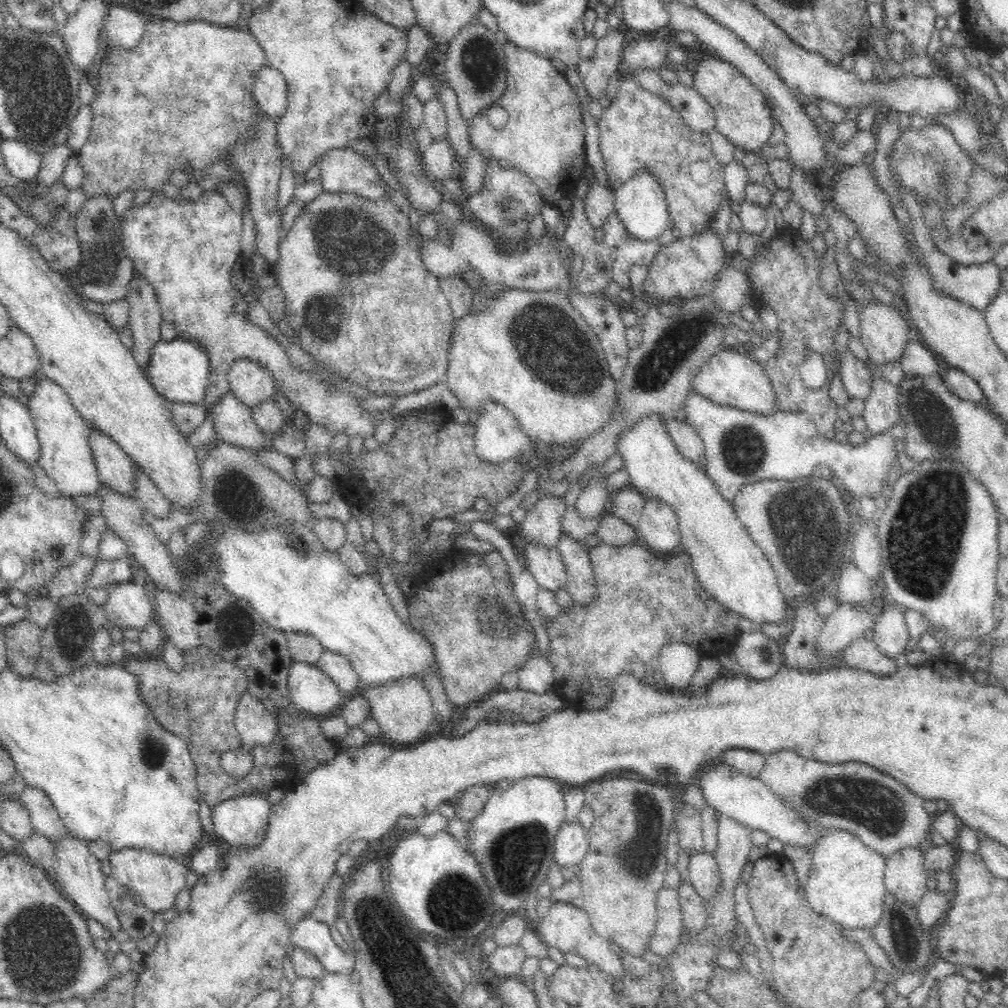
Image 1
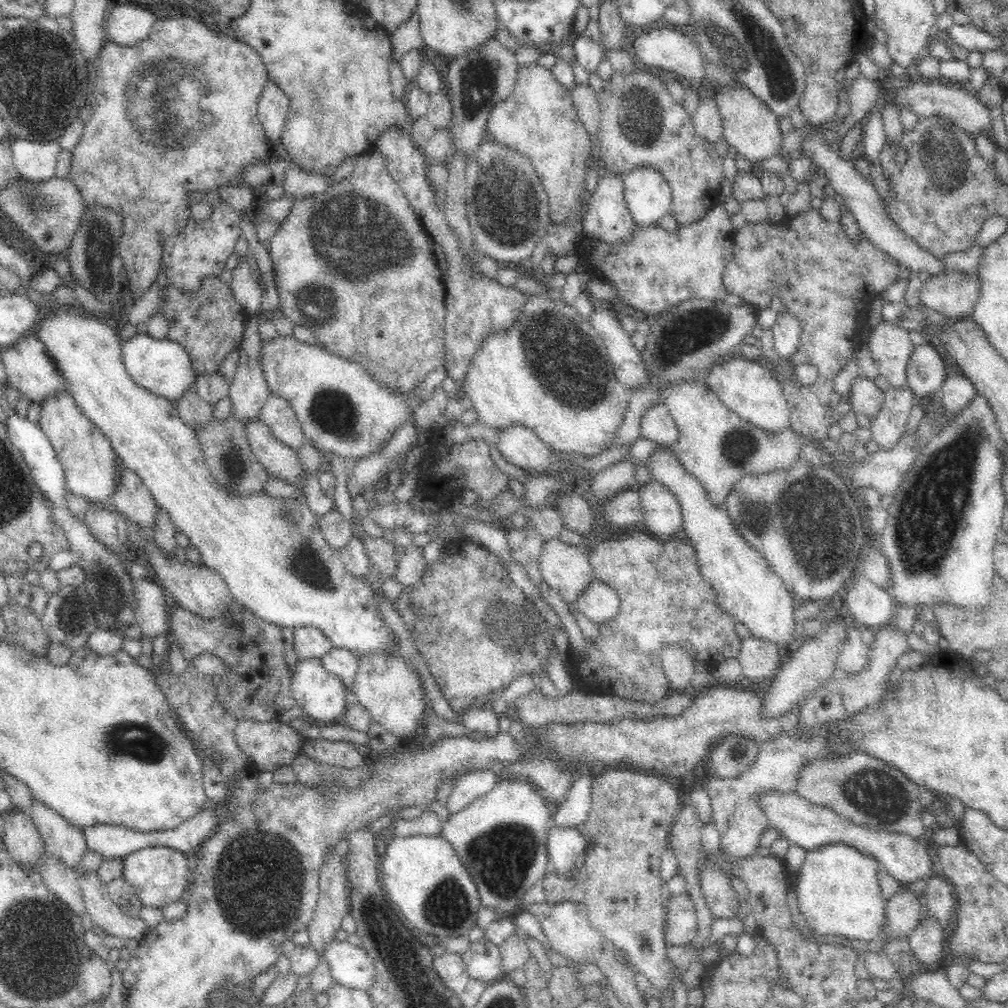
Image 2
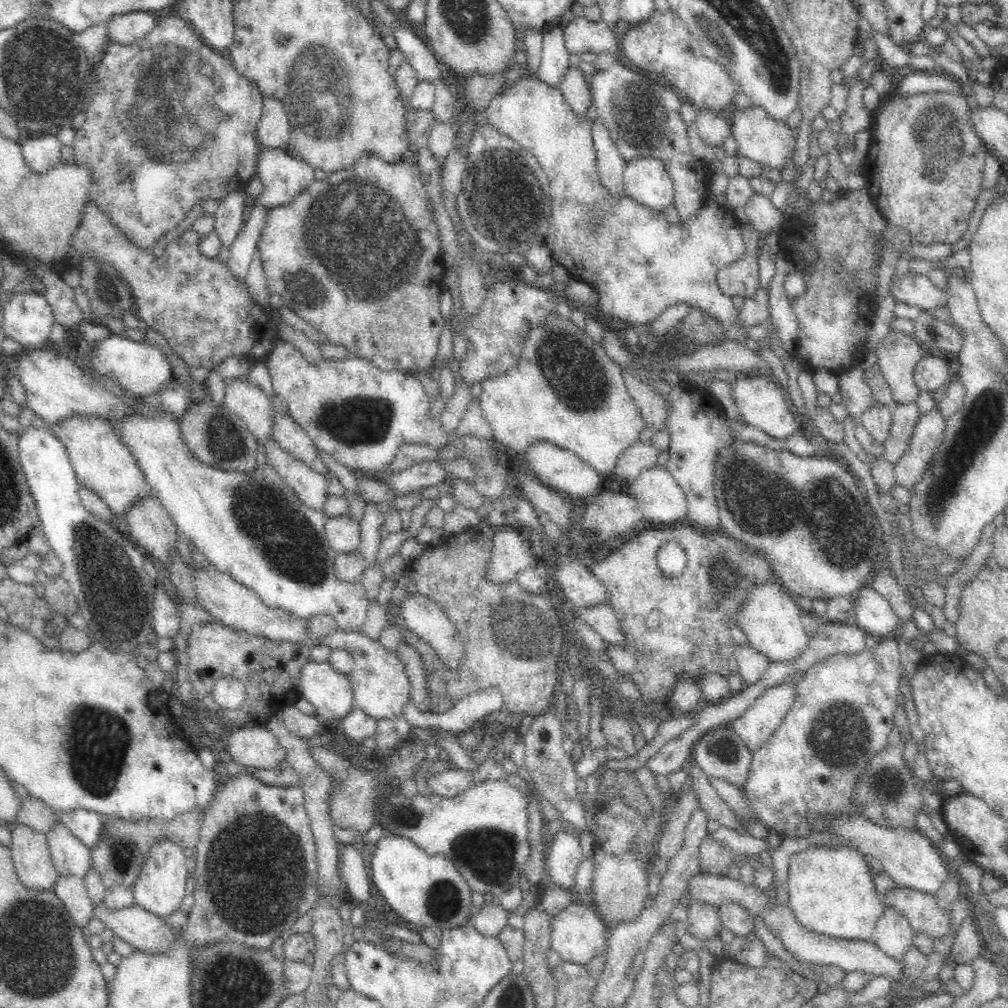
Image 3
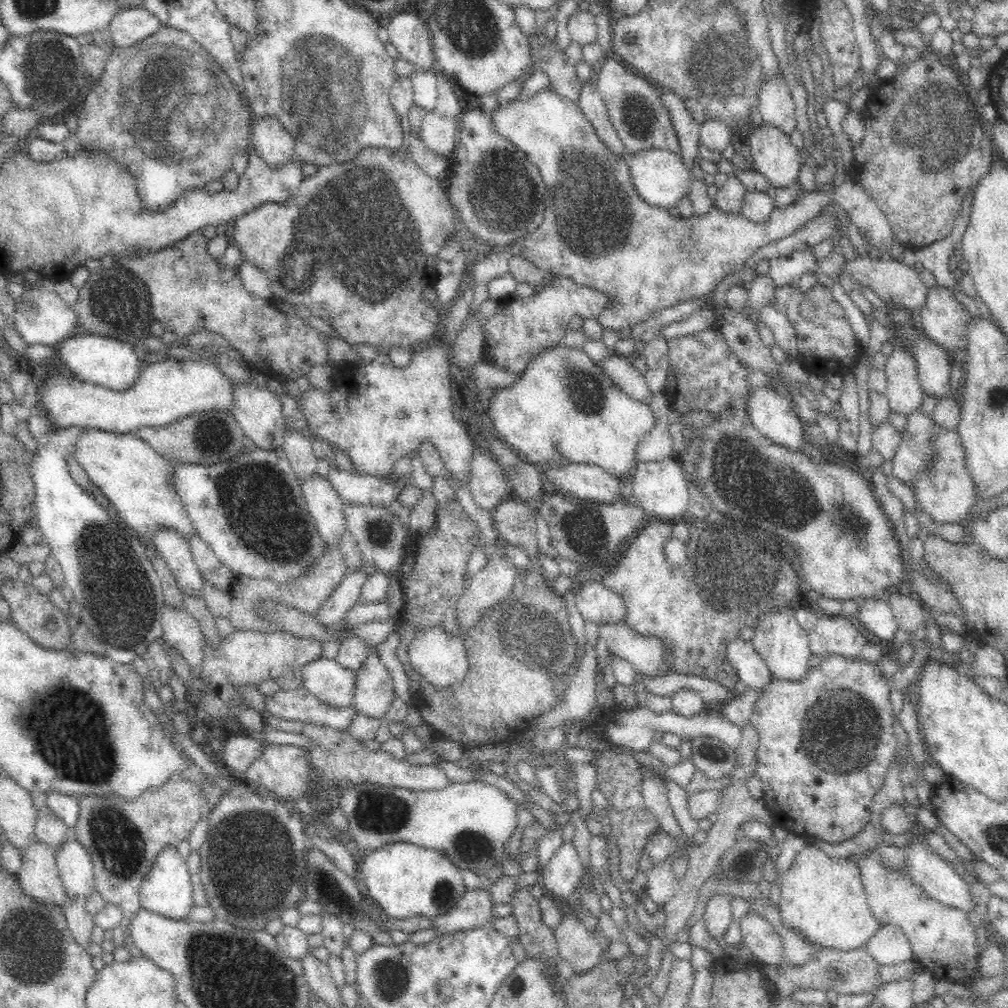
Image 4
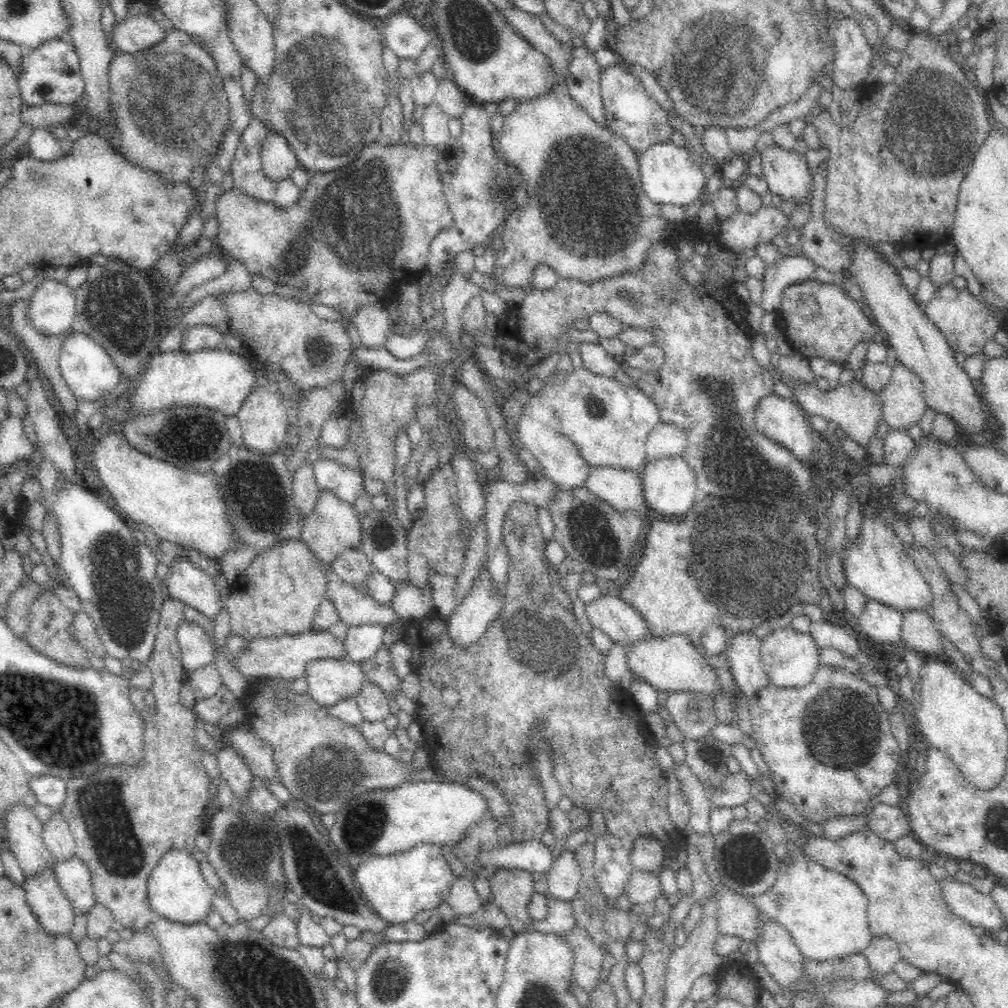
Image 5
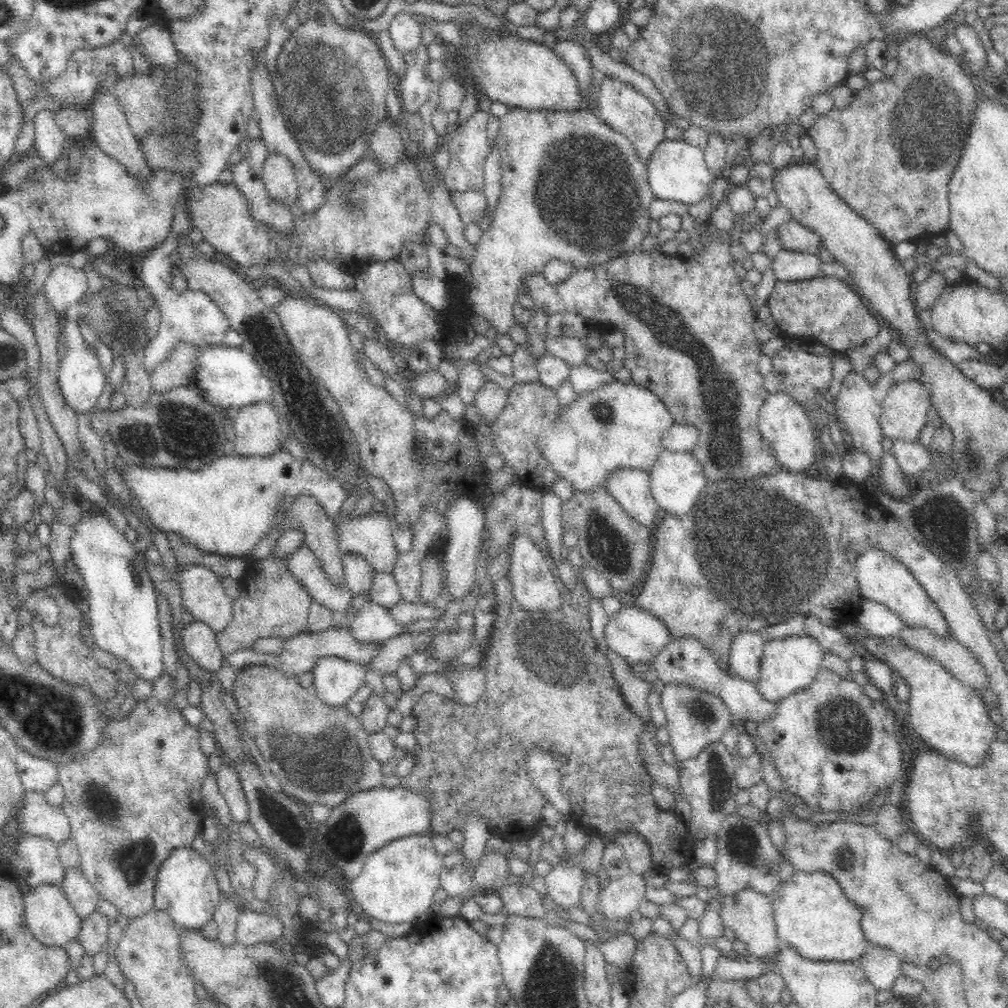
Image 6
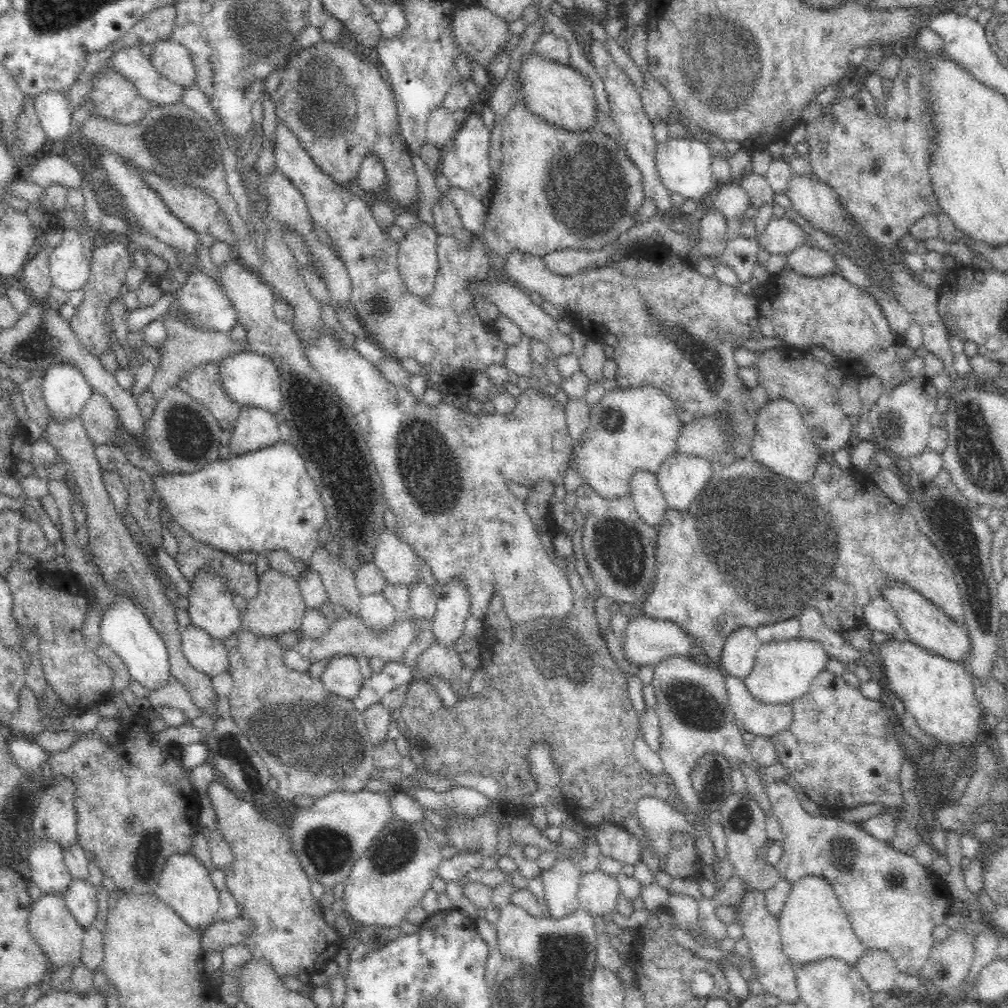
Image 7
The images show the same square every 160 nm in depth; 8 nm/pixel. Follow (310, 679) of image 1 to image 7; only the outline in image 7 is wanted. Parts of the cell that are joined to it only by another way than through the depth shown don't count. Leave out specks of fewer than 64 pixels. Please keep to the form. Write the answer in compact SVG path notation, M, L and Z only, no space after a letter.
M334 656L328 660L325 670L319 679L326 692L351 701L362 685L365 678L360 673L360 667L356 657Z

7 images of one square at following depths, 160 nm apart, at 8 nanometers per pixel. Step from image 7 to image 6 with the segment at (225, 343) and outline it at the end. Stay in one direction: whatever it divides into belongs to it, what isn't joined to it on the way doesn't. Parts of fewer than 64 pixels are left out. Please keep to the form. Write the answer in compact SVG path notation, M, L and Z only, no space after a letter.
M180 344L166 362L154 369L149 375L151 388L156 392L166 392L179 386L185 386L188 376L195 368L195 357L201 348Z

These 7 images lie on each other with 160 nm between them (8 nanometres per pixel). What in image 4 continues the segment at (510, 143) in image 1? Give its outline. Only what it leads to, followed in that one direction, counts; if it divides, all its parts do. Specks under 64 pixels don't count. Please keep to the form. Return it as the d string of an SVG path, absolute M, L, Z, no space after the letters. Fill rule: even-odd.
M549 89L538 92L528 98L518 97L514 98L514 100L510 100L510 102L502 102L502 104L497 102L490 115L497 133L501 134L504 138L507 138L514 146L518 147L518 150L524 152L527 158L529 158L538 168L540 168L539 171L542 176L544 176L544 182L546 182L546 184L552 184L552 194L548 196L548 206L546 206L546 212L541 212L544 214L543 223L531 235L528 235L521 242L523 245L523 254L525 254L525 258L532 261L542 271L552 272L552 274L556 275L556 278L567 277L580 286L586 286L605 294L605 296L609 299L609 306L597 317L598 323L600 323L600 327L602 327L602 329L622 330L622 328L628 328L629 326L632 327L640 322L645 322L648 318L650 318L650 316L653 316L666 308L671 308L680 302L686 300L698 300L701 303L701 309L706 309L713 312L715 315L715 320L717 321L716 324L718 324L718 332L720 332L722 337L725 338L725 342L728 344L730 351L738 357L744 366L750 367L750 370L752 371L779 371L783 374L783 376L785 376L785 378L787 378L787 380L793 380L793 382L807 382L809 374L800 364L798 364L798 362L793 361L781 366L776 364L776 362L772 359L769 347L765 346L761 342L753 320L750 319L745 312L738 313L730 309L728 304L726 306L715 305L712 297L716 293L718 286L723 281L723 278L728 275L728 273L744 270L747 260L759 248L762 248L771 242L776 242L777 240L793 235L799 228L802 228L806 223L809 223L810 220L816 217L821 212L822 208L825 205L828 205L829 202L842 206L848 214L850 220L852 220L852 222L857 226L859 232L863 233L874 244L874 246L880 248L880 250L882 250L882 248L888 248L888 246L890 246L890 242L892 242L892 238L895 236L895 233L890 228L888 219L886 219L886 215L884 215L880 208L878 208L876 202L874 202L874 200L866 194L864 187L852 178L846 178L840 187L838 187L833 193L827 193L825 190L814 190L811 193L806 192L806 194L795 205L788 205L784 209L774 209L771 212L771 217L765 223L752 223L752 221L748 221L748 219L746 219L746 217L744 217L744 215L740 212L726 213L718 210L715 206L708 210L706 214L694 214L688 215L687 217L679 216L676 218L673 217L667 209L650 206L650 204L642 200L642 197L638 195L636 189L634 189L632 183L630 182L630 175L628 175L628 166L626 164L628 157L624 160L624 162L618 162L614 159L614 156L611 156L610 149L608 149L608 147L606 147L606 145L598 139L598 135L594 132L592 125L590 125L587 118L584 116L584 113L578 104L557 96ZM610 180L614 182L614 186L616 186L618 190L612 190L612 192L610 192ZM576 198L578 198L578 200L576 200Z

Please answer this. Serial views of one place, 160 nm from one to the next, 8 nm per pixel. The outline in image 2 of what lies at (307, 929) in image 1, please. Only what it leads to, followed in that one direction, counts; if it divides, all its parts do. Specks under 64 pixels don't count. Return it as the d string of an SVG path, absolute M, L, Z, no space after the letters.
M332 938L324 948L320 958L328 964L333 982L348 988L368 990L374 980L374 963L366 955L364 949L356 947L348 941Z

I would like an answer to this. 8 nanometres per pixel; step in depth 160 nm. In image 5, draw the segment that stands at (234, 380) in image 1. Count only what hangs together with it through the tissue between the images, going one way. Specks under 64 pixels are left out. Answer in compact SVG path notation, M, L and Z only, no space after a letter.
M254 386L250 394L246 396L242 408L235 415L242 429L243 444L252 451L262 453L273 453L280 450L286 444L285 438L290 426L287 422L287 413L287 406L276 389L269 386Z

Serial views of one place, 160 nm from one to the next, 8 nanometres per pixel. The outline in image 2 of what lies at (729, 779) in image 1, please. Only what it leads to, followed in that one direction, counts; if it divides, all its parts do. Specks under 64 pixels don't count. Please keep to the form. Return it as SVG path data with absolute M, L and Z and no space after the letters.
M769 791L757 799L757 806L766 816L770 828L778 832L778 839L786 840L790 846L798 846L804 851L812 851L826 844L844 843L850 845L864 854L878 859L883 870L895 882L911 883L930 876L932 861L928 857L923 842L913 840L904 834L891 834L890 832L873 832L861 828L850 820L841 818L828 808L814 806L808 800L803 800L794 793L782 791Z

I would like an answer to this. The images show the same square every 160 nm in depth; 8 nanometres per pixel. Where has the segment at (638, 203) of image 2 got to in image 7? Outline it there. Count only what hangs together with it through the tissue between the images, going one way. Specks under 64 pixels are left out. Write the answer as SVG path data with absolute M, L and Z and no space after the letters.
M668 137L663 142L658 142L655 154L658 179L670 196L678 194L686 200L707 202L718 187L710 168L713 155L711 149L695 139Z

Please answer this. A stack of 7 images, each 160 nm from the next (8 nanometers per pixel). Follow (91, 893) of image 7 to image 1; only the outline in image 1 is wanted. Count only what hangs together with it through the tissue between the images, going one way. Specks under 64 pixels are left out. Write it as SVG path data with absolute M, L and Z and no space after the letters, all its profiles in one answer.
M28 785L17 796L26 806L33 830L36 833L48 837L53 844L67 836L69 831L66 829L64 821L44 791Z

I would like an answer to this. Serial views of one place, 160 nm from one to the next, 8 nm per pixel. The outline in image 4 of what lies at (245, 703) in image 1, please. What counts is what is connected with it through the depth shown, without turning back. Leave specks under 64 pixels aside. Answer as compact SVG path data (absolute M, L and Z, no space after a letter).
M246 735L231 736L226 742L220 744L224 754L222 764L228 769L244 773L250 764L262 756L266 744L266 741Z

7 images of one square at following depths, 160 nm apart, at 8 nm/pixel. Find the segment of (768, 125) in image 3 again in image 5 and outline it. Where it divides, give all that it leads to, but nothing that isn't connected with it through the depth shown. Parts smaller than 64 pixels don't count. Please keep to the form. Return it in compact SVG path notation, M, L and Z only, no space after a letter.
M775 142L754 153L760 157L761 175L772 194L782 199L795 198L799 204L804 202L813 186L805 155L780 148Z

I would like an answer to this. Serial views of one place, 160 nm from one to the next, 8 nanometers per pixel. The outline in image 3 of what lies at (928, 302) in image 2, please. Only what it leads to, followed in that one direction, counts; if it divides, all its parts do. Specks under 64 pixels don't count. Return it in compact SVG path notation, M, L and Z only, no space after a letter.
M907 273L902 280L891 281L890 293L896 301L917 306L920 311L934 312L947 307L947 292L935 286L926 275Z

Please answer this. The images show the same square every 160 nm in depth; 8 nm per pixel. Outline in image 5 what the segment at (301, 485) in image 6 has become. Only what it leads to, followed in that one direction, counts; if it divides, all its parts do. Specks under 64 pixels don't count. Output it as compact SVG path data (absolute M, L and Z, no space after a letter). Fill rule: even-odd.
M119 429L92 440L92 461L103 486L116 501L116 510L131 526L148 527L158 540L192 548L212 559L234 550L226 503L209 471L192 472L136 450ZM321 457L314 462L314 468L319 488L331 490L340 500L352 506L358 498L374 497L364 488L364 474L360 470Z

